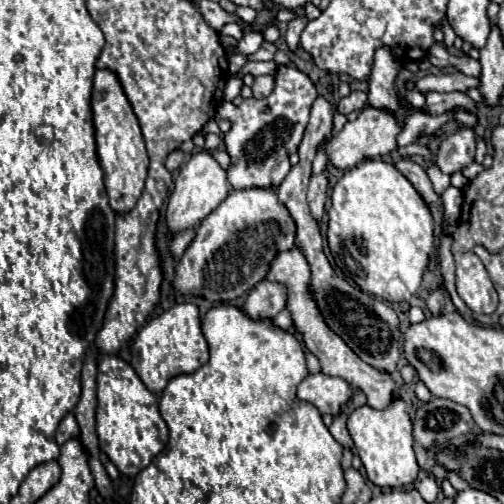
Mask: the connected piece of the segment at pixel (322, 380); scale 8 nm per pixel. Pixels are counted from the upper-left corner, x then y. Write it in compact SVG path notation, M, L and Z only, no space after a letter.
M324 373L308 375L300 385L298 385L298 397L302 401L312 403L322 415L338 415L340 409L352 399L354 389L348 381L340 377L330 377Z

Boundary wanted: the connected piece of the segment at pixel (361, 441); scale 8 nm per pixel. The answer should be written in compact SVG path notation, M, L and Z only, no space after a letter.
M402 399L394 401L388 409L376 411L368 405L356 409L348 417L348 431L354 439L354 447L362 459L368 479L378 487L404 487L418 479L420 467L414 455L412 439L412 421L408 417L406 405Z

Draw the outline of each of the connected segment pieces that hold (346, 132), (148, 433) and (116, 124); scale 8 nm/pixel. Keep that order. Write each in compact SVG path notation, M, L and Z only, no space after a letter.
M366 105L360 111L356 121L352 121L352 123L348 121L336 137L326 141L326 153L334 167L350 169L350 167L358 165L362 159L370 159L370 157L378 157L378 155L384 157L388 153L394 153L398 149L396 137L400 131L402 131L402 121L396 115L392 115L392 111L384 111L384 109Z
M104 355L98 363L98 409L96 433L100 451L118 467L118 471L134 479L152 459L162 453L168 443L168 427L158 411L158 399L152 395L134 369L114 355Z
M98 69L94 75L92 113L94 113L94 129L96 129L96 151L100 165L104 169L104 181L106 181L110 205L116 213L130 211L144 189L144 181L148 173L148 155L138 125L138 117L134 115L134 109L122 89L122 83L112 69Z

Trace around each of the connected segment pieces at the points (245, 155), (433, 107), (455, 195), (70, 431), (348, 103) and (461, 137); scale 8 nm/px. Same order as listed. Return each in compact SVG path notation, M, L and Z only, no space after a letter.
M282 65L276 73L276 87L268 95L268 99L244 99L240 107L232 103L222 103L216 119L230 119L232 129L224 135L224 145L232 159L232 167L228 169L228 181L234 189L246 187L270 187L280 185L290 171L288 155L298 149L312 101L316 99L316 87L308 75L294 67Z
M429 91L425 98L427 99L427 110L424 112L429 115L440 115L448 109L466 109L466 111L476 111L478 103L472 101L466 93L452 91L452 93L438 93Z
M448 187L444 193L442 193L442 201L444 201L444 233L452 233L456 223L458 223L458 217L460 217L460 205L463 203L463 192L456 187Z
M68 413L68 415L60 421L60 425L58 425L58 429L56 429L56 443L58 443L58 445L66 443L70 437L78 435L78 431L80 431L80 427L78 427L78 423L76 423L74 413Z
M354 91L348 97L344 97L344 99L338 101L338 111L344 113L344 115L348 115L352 111L360 111L366 103L368 103L368 95L364 91Z
M460 127L456 133L444 137L436 151L436 165L442 173L456 173L474 163L476 135L470 127Z

